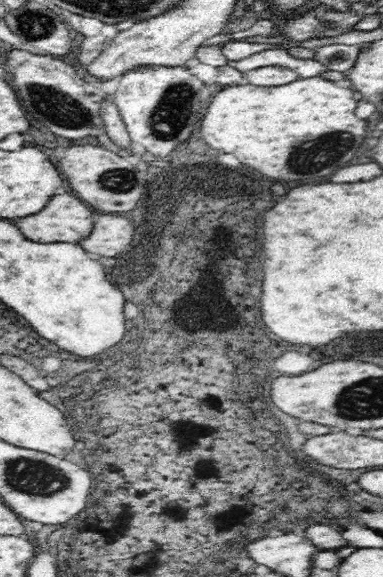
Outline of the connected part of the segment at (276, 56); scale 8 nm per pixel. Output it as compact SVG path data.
M264 50L260 54L248 56L244 60L228 60L228 66L248 74L250 70L256 70L260 66L286 66L292 68L300 78L312 78L312 76L322 76L324 72L328 72L330 68L326 68L324 64L316 62L316 60L298 60L294 56L290 56L286 50Z

